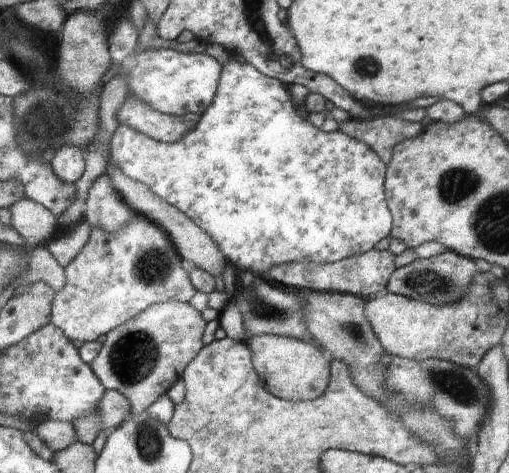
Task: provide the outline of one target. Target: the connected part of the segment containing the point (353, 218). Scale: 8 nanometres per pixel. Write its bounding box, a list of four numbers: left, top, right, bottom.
[107,57,391,277]

